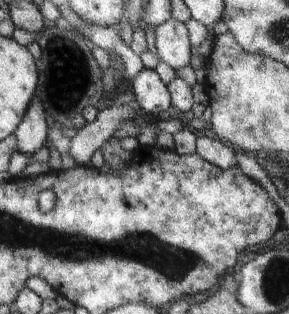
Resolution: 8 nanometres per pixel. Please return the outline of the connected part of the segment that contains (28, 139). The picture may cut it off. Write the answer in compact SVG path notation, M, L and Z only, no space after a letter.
M40 98L32 101L31 107L28 108L27 115L23 123L20 124L16 136L19 140L19 150L32 156L40 148L46 146L46 141L50 132L50 122L48 122L49 111L44 108L44 102Z

